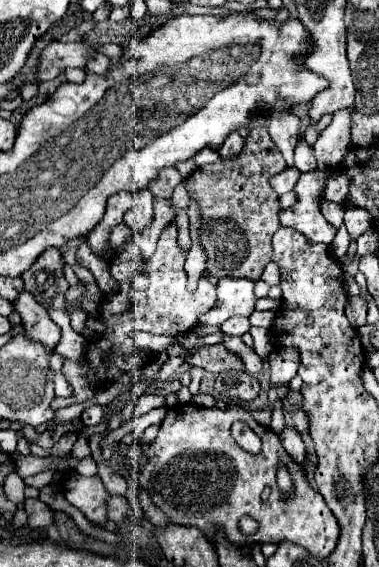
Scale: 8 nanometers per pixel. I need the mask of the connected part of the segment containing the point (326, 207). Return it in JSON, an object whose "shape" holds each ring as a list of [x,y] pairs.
{"shape":[[[320,193],[320,211],[322,215],[326,217],[326,221],[330,225],[334,225],[336,229],[342,225],[342,217],[344,217],[344,205],[342,203],[332,203],[332,201],[326,201],[324,195]]]}

